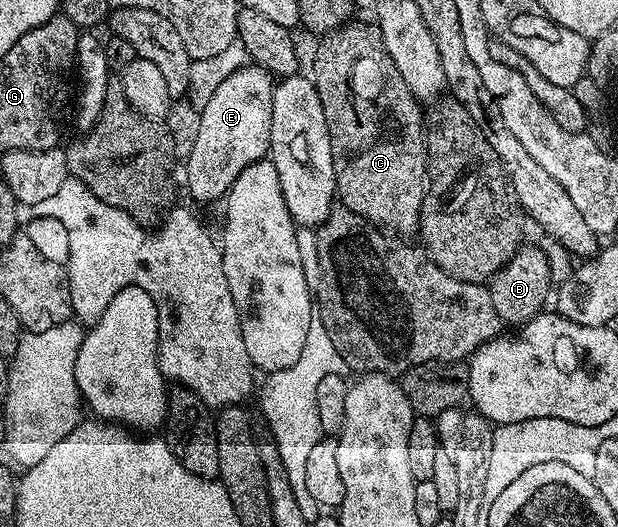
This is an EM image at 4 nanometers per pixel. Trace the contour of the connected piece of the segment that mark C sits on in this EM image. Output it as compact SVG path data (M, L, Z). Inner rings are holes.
M350 22L342 24L334 32L322 35L320 40L321 45L317 48L317 57L313 60L311 79L317 88L319 102L323 106L323 118L327 122L327 130L331 138L331 158L335 166L335 182L337 183L336 199L339 201L340 207L359 214L370 224L382 230L388 230L393 234L401 234L397 232L416 233L421 223L423 198L429 187L429 157L425 154L427 124L424 119L421 121L422 105L411 94L411 90L407 90L407 82L403 82L403 74L399 74L399 70L395 70L395 62L391 62L391 54L387 54L387 46L383 46L383 34L376 23L356 24L356 22Z

